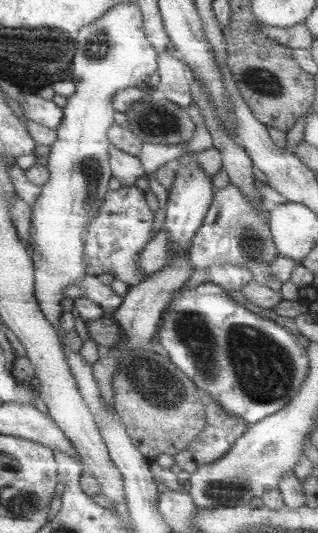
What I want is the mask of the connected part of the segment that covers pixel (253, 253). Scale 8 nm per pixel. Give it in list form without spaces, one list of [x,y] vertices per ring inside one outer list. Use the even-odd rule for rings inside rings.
[[[231,183],[225,188],[214,189],[202,224],[188,242],[188,256],[186,257],[188,257],[188,263],[192,265],[192,270],[205,269],[210,265],[244,267],[252,273],[253,280],[274,291],[281,292],[280,282],[276,282],[268,270],[272,259],[278,256],[268,222],[270,206],[260,193],[258,200],[248,202],[244,194]]]

